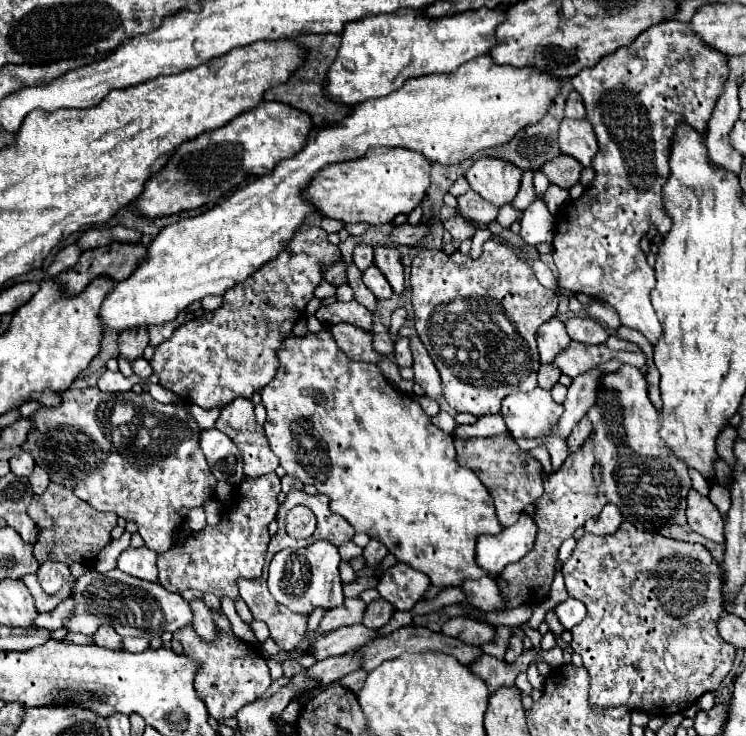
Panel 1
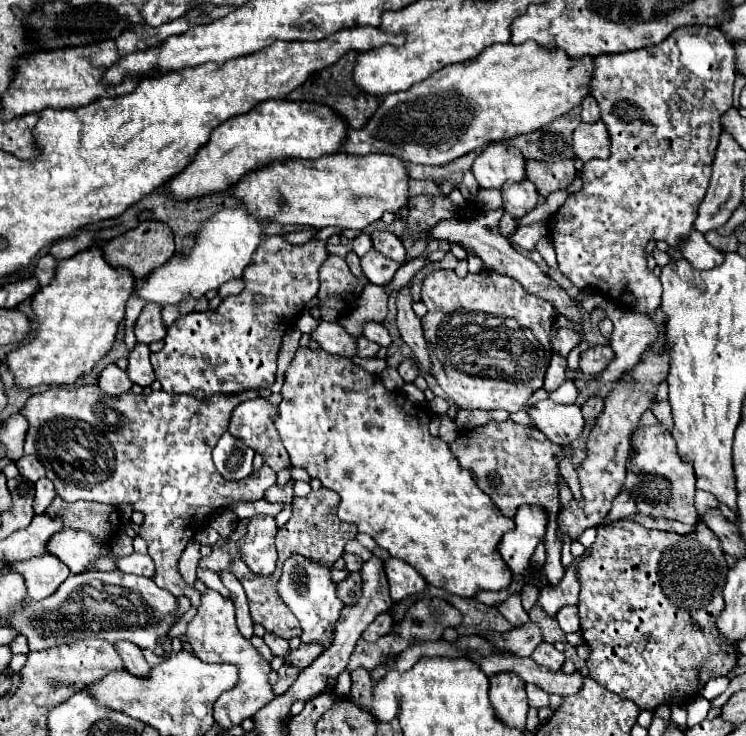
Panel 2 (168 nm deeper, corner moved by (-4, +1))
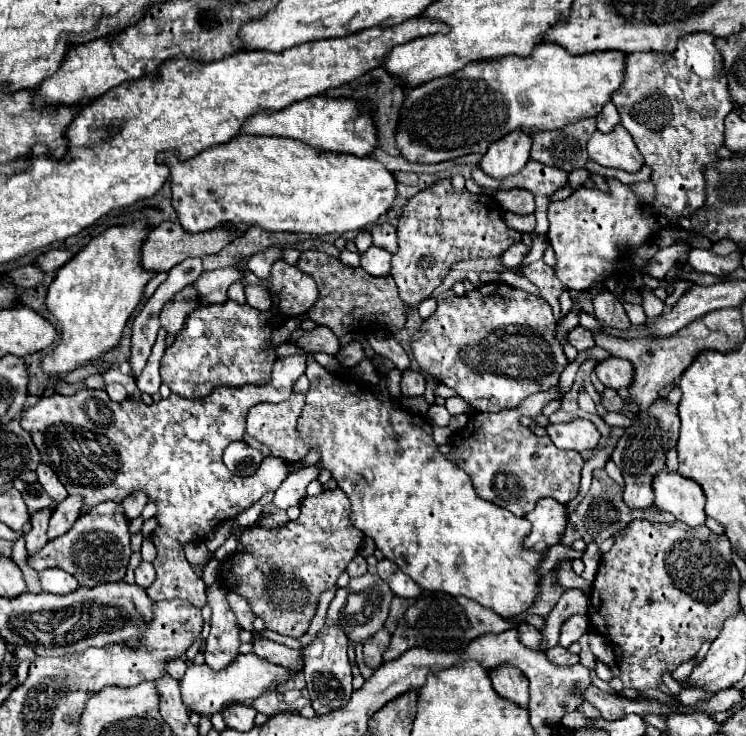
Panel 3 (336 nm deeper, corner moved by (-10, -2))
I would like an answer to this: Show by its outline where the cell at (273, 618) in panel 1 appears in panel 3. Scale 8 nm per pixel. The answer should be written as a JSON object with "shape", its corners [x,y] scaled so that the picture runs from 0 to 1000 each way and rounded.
{"shape":[[[449,663],[433,666],[422,677],[409,677],[401,704],[377,717],[328,717],[320,728],[318,750],[296,766],[296,793],[331,813],[339,834],[355,845],[358,856],[390,867],[406,864],[422,837],[428,807],[452,791],[489,731],[468,709],[468,696],[471,685],[462,668]]]}

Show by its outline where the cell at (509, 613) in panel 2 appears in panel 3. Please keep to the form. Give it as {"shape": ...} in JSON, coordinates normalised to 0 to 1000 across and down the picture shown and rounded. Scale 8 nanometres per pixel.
{"shape":[[[696,845],[693,851],[696,856],[696,870],[706,878],[706,880],[714,880],[714,883],[723,883],[723,856],[706,845]]]}

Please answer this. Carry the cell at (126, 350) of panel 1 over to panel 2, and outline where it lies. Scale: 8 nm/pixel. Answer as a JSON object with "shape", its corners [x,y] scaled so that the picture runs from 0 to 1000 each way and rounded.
{"shape":[[[194,414],[184,439],[181,439],[181,458],[186,466],[205,466],[218,463],[224,455],[221,439],[216,436],[216,417],[213,414]]]}

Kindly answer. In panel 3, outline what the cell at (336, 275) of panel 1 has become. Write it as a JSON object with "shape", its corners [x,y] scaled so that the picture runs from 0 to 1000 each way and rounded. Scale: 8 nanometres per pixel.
{"shape":[[[412,340],[403,345],[401,364],[422,378],[428,386],[428,408],[412,427],[428,443],[444,446],[454,459],[468,451],[495,451],[495,448],[519,448],[529,454],[543,440],[543,418],[535,408],[529,380],[524,375],[513,375],[503,380],[497,372],[487,370],[487,364],[468,364],[454,351],[444,351],[433,342]]]}

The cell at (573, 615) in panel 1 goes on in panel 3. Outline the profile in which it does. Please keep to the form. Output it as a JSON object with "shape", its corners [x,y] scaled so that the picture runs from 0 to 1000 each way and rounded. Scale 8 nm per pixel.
{"shape":[[[768,834],[768,837],[760,840],[757,848],[752,851],[752,870],[749,870],[749,875],[760,880],[763,875],[773,872],[784,859],[790,859],[790,842],[787,842],[787,837],[782,837],[782,834]]]}

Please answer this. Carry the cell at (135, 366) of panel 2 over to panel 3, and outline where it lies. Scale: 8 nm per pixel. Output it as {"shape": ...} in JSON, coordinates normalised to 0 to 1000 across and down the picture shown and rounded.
{"shape":[[[218,446],[213,448],[213,454],[210,454],[210,465],[208,465],[208,470],[205,470],[205,476],[202,476],[202,484],[200,484],[200,489],[197,489],[197,495],[194,495],[194,500],[189,503],[189,508],[181,514],[184,516],[184,527],[189,530],[189,533],[194,533],[194,535],[210,535],[213,533],[213,524],[216,524],[216,514],[213,514],[213,492],[216,492],[216,484],[218,484],[218,478],[221,478],[221,451],[218,451]]]}

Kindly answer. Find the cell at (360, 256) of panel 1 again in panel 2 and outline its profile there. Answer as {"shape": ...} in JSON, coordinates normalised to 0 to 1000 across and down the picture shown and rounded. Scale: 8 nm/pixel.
{"shape":[[[484,317],[484,319],[479,319],[476,325],[473,325],[473,341],[484,349],[484,346],[489,346],[495,338],[497,338],[500,333],[497,333],[497,322],[492,319],[492,317]]]}

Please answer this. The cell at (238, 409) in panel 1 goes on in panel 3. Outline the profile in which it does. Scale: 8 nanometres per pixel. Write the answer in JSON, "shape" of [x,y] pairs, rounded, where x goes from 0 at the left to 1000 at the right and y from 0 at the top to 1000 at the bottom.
{"shape":[[[395,535],[387,543],[374,549],[345,549],[331,563],[328,587],[339,592],[342,598],[347,598],[350,603],[355,603],[363,611],[363,617],[377,622],[379,628],[385,630],[401,628],[414,614],[414,609],[406,609],[406,603],[401,603],[401,592],[395,587],[395,576],[398,576],[403,554],[406,554],[406,535]]]}

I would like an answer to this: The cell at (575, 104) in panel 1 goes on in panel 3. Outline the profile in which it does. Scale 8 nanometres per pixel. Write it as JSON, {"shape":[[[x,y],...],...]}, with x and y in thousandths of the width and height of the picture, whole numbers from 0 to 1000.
{"shape":[[[816,139],[816,141],[808,144],[808,152],[800,158],[800,177],[816,179],[827,168],[830,168],[830,155],[827,155],[824,144]]]}

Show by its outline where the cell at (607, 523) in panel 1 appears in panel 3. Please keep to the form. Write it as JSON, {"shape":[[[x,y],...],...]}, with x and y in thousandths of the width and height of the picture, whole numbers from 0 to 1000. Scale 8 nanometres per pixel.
{"shape":[[[891,541],[878,546],[870,557],[859,557],[849,565],[849,576],[838,584],[838,592],[830,595],[824,611],[822,611],[822,628],[827,630],[830,639],[835,639],[838,649],[838,666],[835,666],[835,679],[843,690],[859,693],[870,690],[875,685],[873,674],[873,652],[883,636],[891,633],[891,617],[899,606],[908,603],[908,590],[910,590],[910,565],[908,554],[897,549]]]}

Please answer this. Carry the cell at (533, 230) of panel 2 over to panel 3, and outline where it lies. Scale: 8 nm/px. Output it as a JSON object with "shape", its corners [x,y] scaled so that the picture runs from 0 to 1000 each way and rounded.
{"shape":[[[693,329],[690,334],[680,337],[680,342],[674,342],[672,356],[674,356],[677,361],[696,361],[696,359],[701,356],[701,351],[709,345],[709,340],[712,340],[712,337],[709,337],[704,329]]]}

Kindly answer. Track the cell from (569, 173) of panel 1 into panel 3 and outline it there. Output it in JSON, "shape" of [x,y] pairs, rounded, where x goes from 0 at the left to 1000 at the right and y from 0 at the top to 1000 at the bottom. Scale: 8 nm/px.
{"shape":[[[709,217],[701,228],[701,234],[696,234],[696,239],[685,239],[685,245],[658,245],[647,231],[637,228],[634,231],[634,245],[650,255],[650,258],[674,258],[674,255],[706,255],[709,261],[714,261],[717,272],[720,272],[720,307],[717,307],[717,318],[731,318],[736,310],[736,299],[733,299],[733,280],[739,274],[739,266],[752,258],[755,253],[760,253],[760,234],[755,234],[752,228],[739,228],[731,223],[723,223],[717,217]]]}

